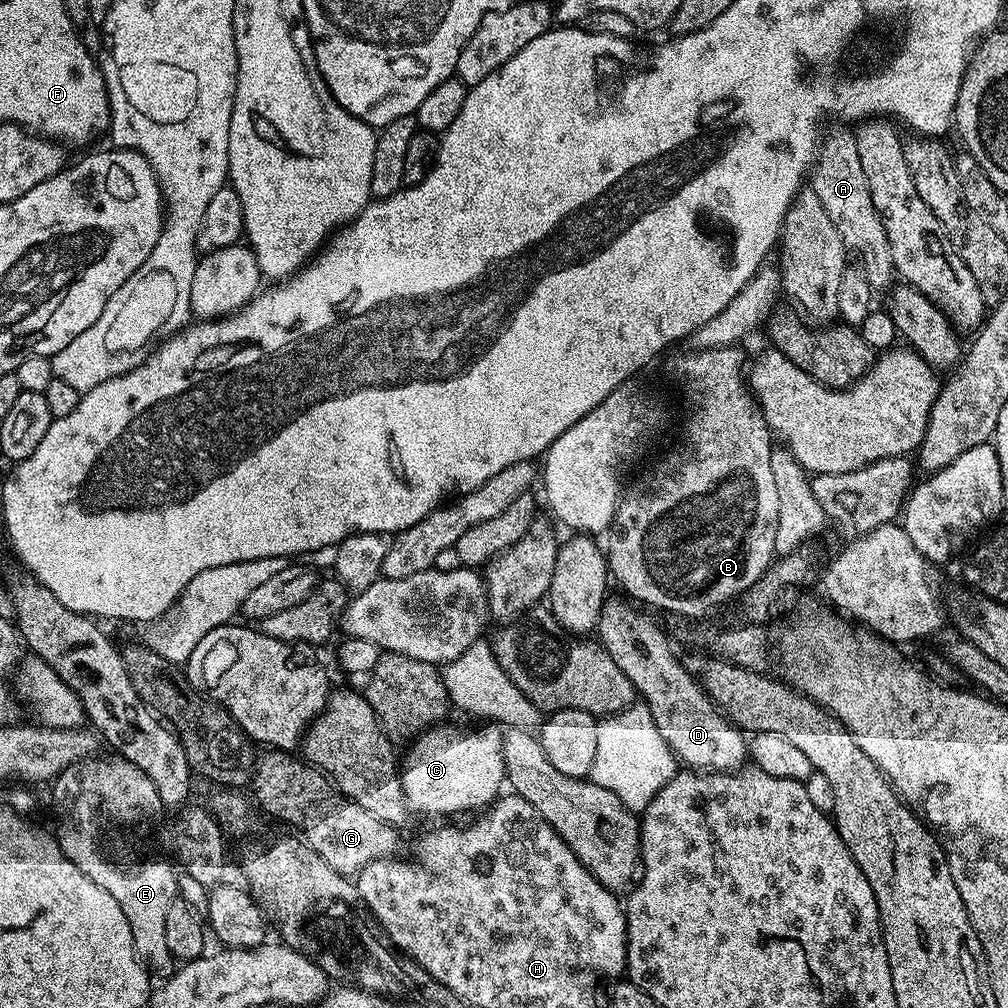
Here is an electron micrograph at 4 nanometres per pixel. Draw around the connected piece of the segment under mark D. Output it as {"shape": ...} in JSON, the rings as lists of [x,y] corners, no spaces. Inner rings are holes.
{"shape":[[[615,594],[605,599],[600,611],[598,640],[604,651],[610,654],[610,658],[614,658],[614,666],[618,666],[618,670],[622,670],[622,674],[626,674],[626,678],[630,678],[630,682],[636,687],[639,699],[647,706],[654,718],[654,726],[658,726],[658,734],[662,734],[662,738],[670,746],[677,761],[689,769],[702,772],[734,772],[738,768],[745,767],[750,756],[749,741],[745,733],[712,703],[712,699],[704,690],[703,683],[697,677],[695,680],[680,665],[679,658],[672,653],[673,641],[669,639],[666,632],[664,637],[663,630],[647,616],[649,613],[637,607],[631,599],[623,599],[619,600]]]}

